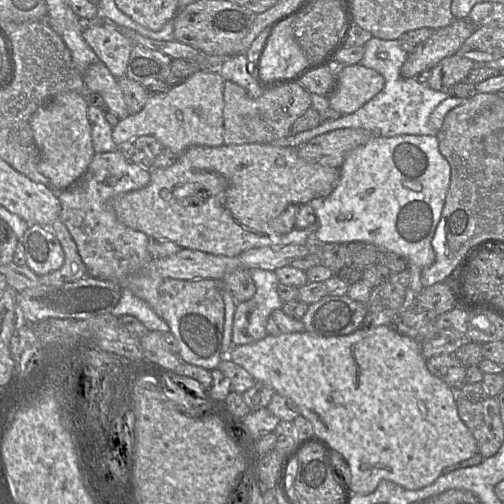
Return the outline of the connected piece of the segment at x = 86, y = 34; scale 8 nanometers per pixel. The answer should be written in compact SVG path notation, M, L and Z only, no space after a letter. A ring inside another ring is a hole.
M107 20L103 25L84 29L82 37L117 80L126 76L134 45L117 31L111 20Z

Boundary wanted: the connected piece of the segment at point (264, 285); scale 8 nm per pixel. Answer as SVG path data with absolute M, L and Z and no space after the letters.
M251 269L250 274L255 283L256 293L249 303L255 300L259 309L266 309L267 315L277 309L282 309L283 302L278 294L279 279L275 271Z

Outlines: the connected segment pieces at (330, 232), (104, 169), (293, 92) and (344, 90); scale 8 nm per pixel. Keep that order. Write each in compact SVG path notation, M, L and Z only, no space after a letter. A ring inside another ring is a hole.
M399 135L399 136L394 136L394 137L384 137L384 136L374 136L372 137L367 143L365 143L364 145L358 146L355 149L353 149L352 151L350 151L345 159L344 162L342 164L342 166L340 167L340 180L337 184L337 186L335 187L335 189L325 198L325 200L323 200L323 204L318 206L316 204L313 204L313 202L307 206L307 207L297 207L298 209L311 209L311 213L312 215L314 215L315 220L319 219L319 226L317 228L317 230L314 233L314 239L312 241L316 241L317 243L351 243L351 242L365 242L365 243L370 243L375 245L376 247L380 248L381 250L384 251L388 251L388 252L392 252L395 253L399 256L401 256L402 258L404 258L407 261L407 269L411 275L411 282L410 282L410 289L415 292L415 294L419 294L422 290L423 290L423 285L421 283L421 273L424 269L428 268L429 266L431 266L434 261L435 261L435 252L433 250L433 247L431 245L431 241L433 239L433 236L435 234L435 230L436 227L439 223L439 220L441 218L441 214L442 214L442 210L445 204L445 198L449 189L449 185L450 185L450 179L451 179L451 167L449 162L445 159L445 157L441 154L440 150L439 150L439 142L438 139L436 137L436 135Z
M118 148L113 152L95 153L85 173L70 186L57 192L61 205L59 219L67 228L77 246L80 258L89 276L117 282L122 289L129 289L136 297L145 301L164 320L179 344L182 361L212 371L221 362L221 345L224 331L225 305L222 281L212 279L176 280L147 274L147 265L153 259L148 251L149 237L122 224L115 215L112 200L127 192L146 187L150 182L150 169L128 161Z
M224 81L223 142L225 145L268 144L290 135L292 124L311 107L311 94L299 83L261 89L262 95L252 98L231 81Z
M361 64L344 66L337 76L332 93L328 96L329 108L347 115L355 112L377 95L384 87L384 78L377 71Z

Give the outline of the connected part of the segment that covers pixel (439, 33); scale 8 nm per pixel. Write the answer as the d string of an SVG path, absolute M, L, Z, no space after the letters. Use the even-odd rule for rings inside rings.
M464 18L454 19L449 25L435 30L429 39L417 45L415 52L407 57L400 70L401 76L407 79L416 78L422 71L432 69L444 58L456 54L476 28L468 18Z

